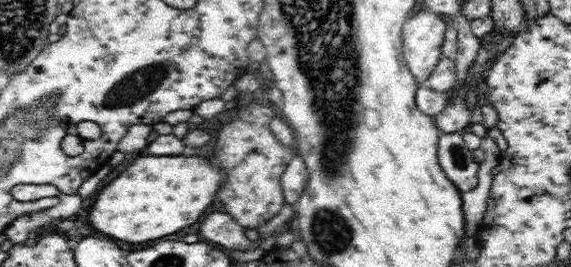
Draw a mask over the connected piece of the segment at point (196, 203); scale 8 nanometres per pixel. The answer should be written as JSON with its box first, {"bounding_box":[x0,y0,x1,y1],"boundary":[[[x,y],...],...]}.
{"bounding_box":[87,156,222,244],"boundary":[[[140,156],[120,177],[116,177],[100,191],[87,219],[94,231],[100,231],[108,237],[128,243],[146,241],[151,244],[158,237],[194,225],[212,205],[222,185],[222,169],[218,169],[206,157]]]}

